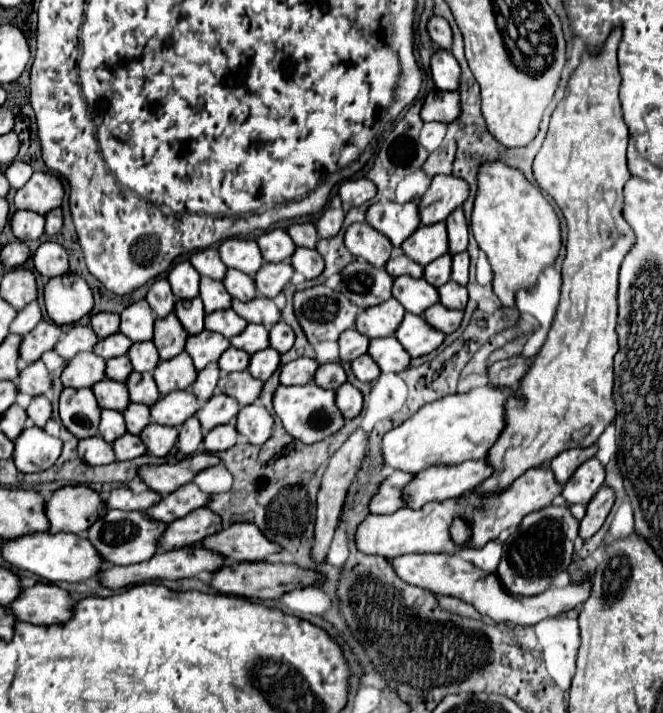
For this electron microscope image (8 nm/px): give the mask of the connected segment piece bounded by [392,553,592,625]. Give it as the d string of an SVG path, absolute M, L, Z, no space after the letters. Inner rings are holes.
M424 553L424 555L400 555L392 559L394 571L398 573L400 579L404 579L410 585L428 589L436 595L448 595L448 597L458 597L470 605L476 607L480 615L490 617L492 621L512 621L516 625L536 625L542 619L554 617L562 611L570 611L584 603L588 597L588 591L592 587L590 581L580 581L580 583L570 583L562 589L550 589L540 595L532 597L516 597L508 593L496 573L484 573L480 571L474 563L464 561L460 555L448 555L448 553Z

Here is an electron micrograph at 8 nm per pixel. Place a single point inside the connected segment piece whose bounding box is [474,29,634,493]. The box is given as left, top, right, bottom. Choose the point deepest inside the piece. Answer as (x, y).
(582, 165)

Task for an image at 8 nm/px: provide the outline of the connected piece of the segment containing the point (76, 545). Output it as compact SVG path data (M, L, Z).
M34 533L34 535L24 535L20 539L4 543L2 555L10 565L16 565L18 569L40 575L40 577L48 579L50 583L56 583L56 581L80 583L80 581L86 581L90 577L100 575L102 565L104 565L104 559L94 549L94 545L88 539L78 537L74 533Z

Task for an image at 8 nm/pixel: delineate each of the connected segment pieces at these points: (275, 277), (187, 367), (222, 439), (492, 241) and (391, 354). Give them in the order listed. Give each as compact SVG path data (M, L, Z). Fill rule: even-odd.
M290 261L264 263L262 271L258 271L258 275L254 275L256 289L260 295L274 299L278 293L284 291L284 287L290 283L292 275L294 275L294 267L290 265Z
M186 351L176 355L170 361L160 361L154 371L154 381L160 389L160 395L190 389L196 377L198 377L198 371Z
M222 425L214 427L214 431L208 431L204 437L204 447L208 453L218 453L234 447L238 443L238 431L234 425Z
M484 163L478 171L472 231L478 247L488 255L494 271L494 293L504 307L514 307L516 293L520 289L528 291L538 283L538 275L554 265L562 245L560 219L548 199L520 171L504 163Z
M394 335L384 339L372 339L368 353L378 363L382 373L400 373L410 365L412 359Z

